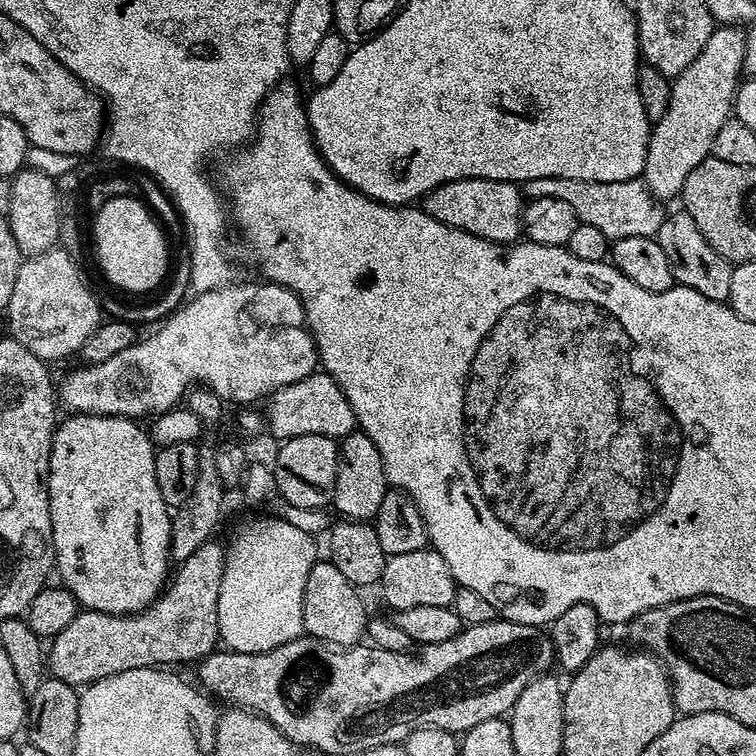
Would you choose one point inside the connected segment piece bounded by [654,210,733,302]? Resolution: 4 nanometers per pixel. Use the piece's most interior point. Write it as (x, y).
(695, 264)

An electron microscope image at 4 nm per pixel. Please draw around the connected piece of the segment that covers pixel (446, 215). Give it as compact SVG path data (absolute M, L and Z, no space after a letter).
M458 178L427 192L422 207L427 216L438 218L438 222L446 226L466 230L466 234L474 234L492 244L511 244L521 239L525 203L519 183L490 178Z

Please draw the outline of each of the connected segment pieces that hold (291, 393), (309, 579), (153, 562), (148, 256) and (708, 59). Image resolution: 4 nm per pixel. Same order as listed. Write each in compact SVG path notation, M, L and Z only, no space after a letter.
M323 370L311 372L306 378L294 382L290 386L282 386L277 392L273 392L271 396L267 397L267 404L267 427L272 427L273 434L277 436L277 441L280 442L289 440L295 436L301 436L302 434L322 434L323 436L331 436L333 438L343 438L357 431L358 428L356 415L346 398L346 394L342 394L338 382L334 382L331 376Z
M317 559L310 574L306 574L306 590L302 598L304 632L338 648L359 645L365 639L370 619L370 612L364 609L364 600L359 594L358 588L346 580L330 559Z
M72 414L69 420L61 419L52 434L52 449L48 463L48 505L52 523L52 546L54 549L54 568L62 579L63 587L74 594L81 609L90 612L109 612L115 616L131 616L133 612L143 612L165 591L170 580L170 557L172 555L172 517L170 506L158 490L158 478L154 478L154 458L156 448L147 431L139 428L135 419L126 416L82 416Z
M135 195L110 198L106 206L95 209L92 240L96 243L96 260L114 287L124 292L151 294L165 283L170 272L168 240L151 210L136 199Z
M740 26L713 27L702 54L682 70L672 80L670 106L666 114L651 125L648 134L648 149L642 179L652 191L652 195L661 202L677 199L682 186L686 186L686 177L694 166L712 155L714 138L718 130L733 115L736 89L744 72L745 29Z

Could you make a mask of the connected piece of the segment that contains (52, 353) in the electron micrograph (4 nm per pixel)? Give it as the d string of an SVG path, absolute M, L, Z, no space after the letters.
M59 246L20 261L18 278L14 278L14 290L6 309L8 328L12 331L9 332L11 339L26 346L39 360L53 362L75 357L86 338L102 323L96 296L88 289L76 263L77 257Z

